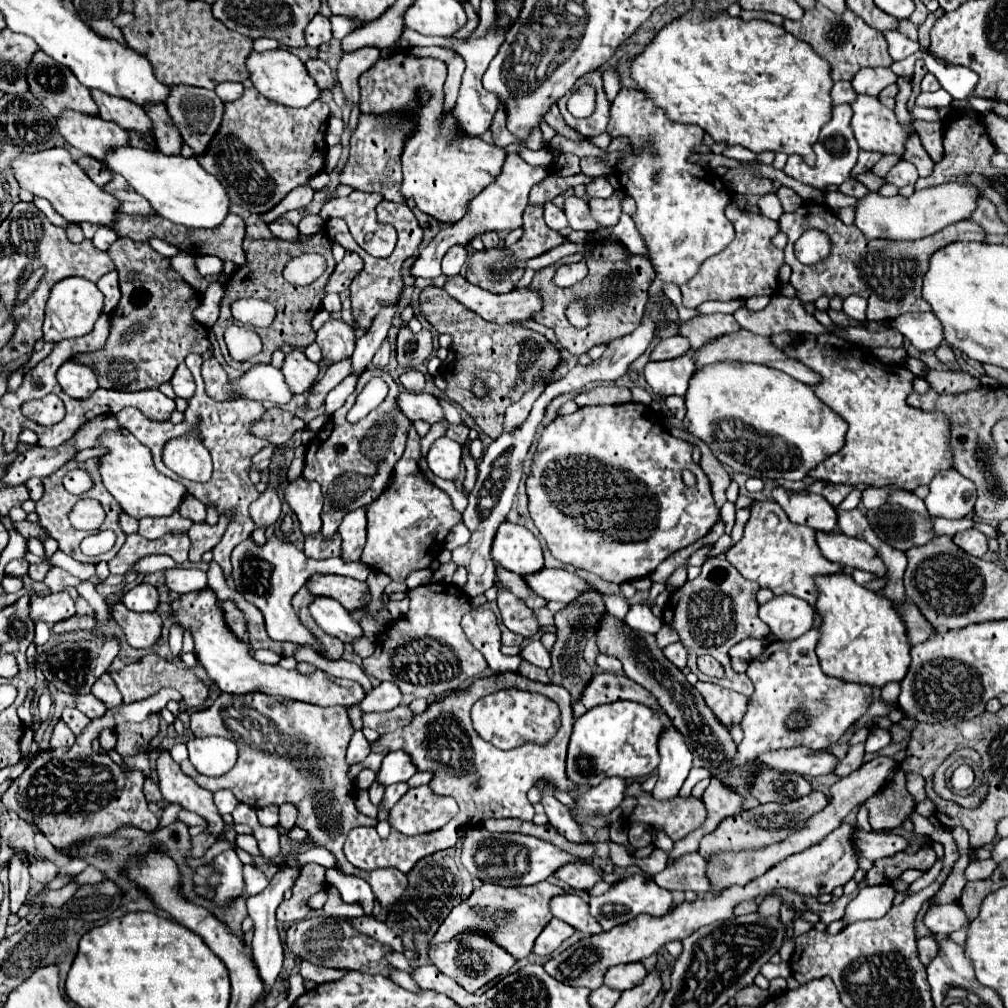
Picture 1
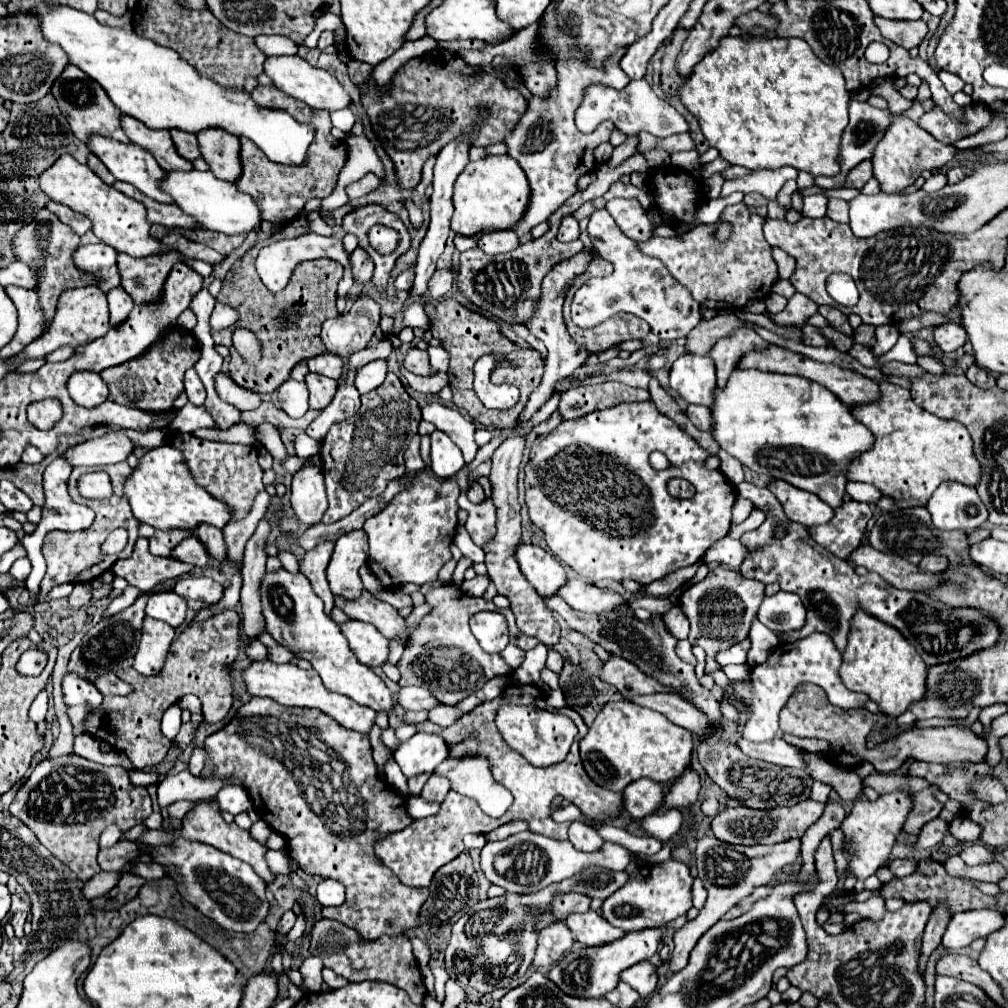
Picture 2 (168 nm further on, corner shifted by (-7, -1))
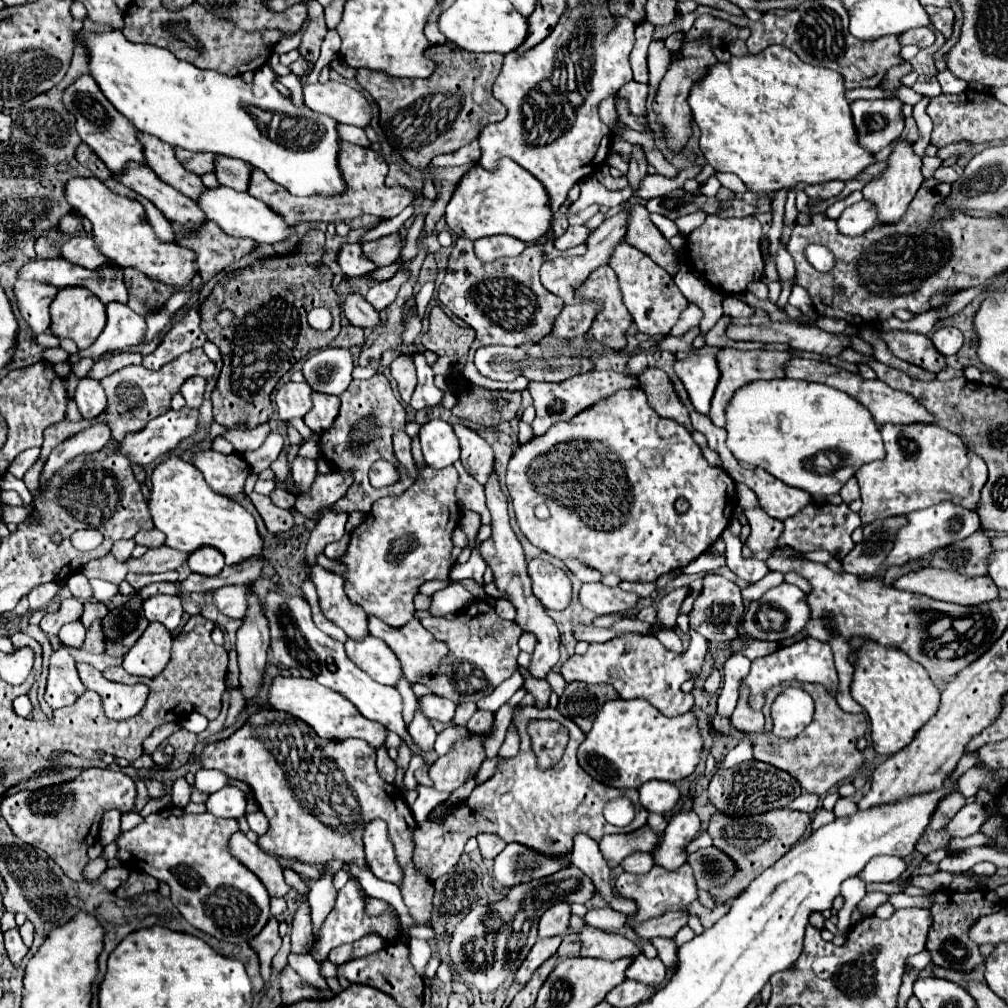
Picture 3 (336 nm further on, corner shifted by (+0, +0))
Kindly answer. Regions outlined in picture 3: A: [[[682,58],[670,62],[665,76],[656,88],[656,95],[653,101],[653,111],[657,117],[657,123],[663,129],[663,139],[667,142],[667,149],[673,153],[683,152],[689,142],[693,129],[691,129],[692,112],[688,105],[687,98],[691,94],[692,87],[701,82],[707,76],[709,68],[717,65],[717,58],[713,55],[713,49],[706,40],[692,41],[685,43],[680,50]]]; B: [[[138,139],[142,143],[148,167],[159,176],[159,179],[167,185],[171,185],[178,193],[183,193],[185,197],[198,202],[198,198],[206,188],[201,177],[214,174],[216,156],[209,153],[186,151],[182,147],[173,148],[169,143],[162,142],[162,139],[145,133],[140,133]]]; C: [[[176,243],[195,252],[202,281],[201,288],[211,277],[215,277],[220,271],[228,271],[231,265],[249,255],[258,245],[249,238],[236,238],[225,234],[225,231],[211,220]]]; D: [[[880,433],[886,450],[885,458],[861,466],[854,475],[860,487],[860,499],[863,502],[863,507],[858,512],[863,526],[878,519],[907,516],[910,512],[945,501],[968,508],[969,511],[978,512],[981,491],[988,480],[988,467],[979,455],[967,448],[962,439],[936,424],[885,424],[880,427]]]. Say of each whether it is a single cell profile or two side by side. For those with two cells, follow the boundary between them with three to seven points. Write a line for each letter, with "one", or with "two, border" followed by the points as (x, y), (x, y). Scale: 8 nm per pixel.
A: one
B: two, border (174, 148), (176, 158), (188, 170), (200, 177)
C: one
D: one

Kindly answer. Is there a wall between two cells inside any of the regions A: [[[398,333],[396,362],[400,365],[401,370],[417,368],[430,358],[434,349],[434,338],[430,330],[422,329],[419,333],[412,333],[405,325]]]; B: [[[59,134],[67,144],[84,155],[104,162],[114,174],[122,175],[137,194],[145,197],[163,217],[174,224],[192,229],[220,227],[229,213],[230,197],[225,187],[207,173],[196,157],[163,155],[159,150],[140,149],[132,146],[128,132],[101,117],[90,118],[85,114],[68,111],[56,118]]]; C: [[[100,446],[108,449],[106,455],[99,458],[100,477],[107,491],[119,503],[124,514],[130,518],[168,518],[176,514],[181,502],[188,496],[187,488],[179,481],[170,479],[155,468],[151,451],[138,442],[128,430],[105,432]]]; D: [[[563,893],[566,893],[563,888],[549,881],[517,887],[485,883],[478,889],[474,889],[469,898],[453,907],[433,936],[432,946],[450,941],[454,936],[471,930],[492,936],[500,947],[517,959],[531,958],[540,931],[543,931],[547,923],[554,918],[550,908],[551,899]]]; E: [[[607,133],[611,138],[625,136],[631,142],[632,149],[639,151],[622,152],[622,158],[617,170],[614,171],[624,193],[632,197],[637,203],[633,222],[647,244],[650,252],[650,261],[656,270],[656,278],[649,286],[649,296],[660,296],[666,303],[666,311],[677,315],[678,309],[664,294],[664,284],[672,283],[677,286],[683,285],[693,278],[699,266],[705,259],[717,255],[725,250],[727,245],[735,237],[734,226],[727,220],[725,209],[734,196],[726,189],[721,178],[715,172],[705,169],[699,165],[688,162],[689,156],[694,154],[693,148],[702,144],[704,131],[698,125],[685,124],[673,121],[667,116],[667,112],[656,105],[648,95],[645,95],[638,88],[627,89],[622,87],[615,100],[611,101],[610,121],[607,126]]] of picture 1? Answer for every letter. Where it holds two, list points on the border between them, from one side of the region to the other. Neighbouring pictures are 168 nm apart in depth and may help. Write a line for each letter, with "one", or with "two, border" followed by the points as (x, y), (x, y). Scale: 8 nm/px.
A: one
B: two, border (131, 146), (118, 147), (107, 156), (104, 162)
C: one
D: one
E: one

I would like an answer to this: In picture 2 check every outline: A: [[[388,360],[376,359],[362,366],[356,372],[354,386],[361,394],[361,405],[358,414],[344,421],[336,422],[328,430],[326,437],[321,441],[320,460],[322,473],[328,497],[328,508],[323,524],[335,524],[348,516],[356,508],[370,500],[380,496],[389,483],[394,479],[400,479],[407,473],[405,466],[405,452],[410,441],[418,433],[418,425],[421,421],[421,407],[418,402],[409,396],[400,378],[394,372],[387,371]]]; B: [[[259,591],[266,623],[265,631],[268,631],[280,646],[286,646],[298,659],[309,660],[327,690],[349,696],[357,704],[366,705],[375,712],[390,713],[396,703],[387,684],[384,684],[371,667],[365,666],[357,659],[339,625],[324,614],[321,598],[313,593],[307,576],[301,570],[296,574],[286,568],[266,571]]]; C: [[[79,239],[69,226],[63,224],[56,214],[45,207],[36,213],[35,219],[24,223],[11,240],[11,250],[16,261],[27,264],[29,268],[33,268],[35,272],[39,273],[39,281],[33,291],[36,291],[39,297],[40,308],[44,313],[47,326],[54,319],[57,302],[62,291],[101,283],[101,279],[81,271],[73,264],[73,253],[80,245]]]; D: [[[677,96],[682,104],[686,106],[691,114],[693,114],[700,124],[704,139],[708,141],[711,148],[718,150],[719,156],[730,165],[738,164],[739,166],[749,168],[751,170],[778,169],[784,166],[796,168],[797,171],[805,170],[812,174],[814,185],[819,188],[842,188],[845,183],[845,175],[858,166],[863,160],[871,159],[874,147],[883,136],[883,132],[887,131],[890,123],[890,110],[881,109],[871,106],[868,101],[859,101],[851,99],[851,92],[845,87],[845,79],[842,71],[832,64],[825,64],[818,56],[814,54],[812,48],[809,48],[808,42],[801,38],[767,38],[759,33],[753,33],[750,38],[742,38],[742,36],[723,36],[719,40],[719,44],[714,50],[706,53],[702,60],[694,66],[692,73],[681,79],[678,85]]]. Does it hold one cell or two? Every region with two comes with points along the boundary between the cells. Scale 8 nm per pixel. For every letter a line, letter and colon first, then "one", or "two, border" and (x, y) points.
A: two, border (387, 371), (379, 385), (361, 395)
B: one
C: one
D: two, border (851, 99), (848, 121), (839, 138), (836, 158), (839, 171), (834, 175), (815, 177)

